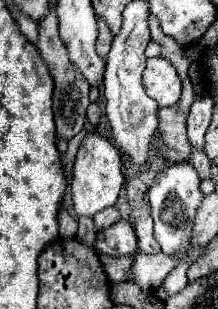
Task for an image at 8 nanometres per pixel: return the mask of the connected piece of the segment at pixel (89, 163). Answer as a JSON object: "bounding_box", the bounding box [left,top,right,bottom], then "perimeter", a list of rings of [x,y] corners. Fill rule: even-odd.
{"bounding_box":[72,134,124,218],"perimeter":[[[88,134],[84,136],[78,154],[76,154],[76,162],[74,162],[74,172],[72,172],[72,202],[74,202],[74,210],[78,214],[78,218],[88,216],[94,218],[94,214],[116,206],[116,200],[120,196],[122,184],[124,184],[124,176],[122,176],[122,162],[120,162],[120,154],[118,150],[100,134]]]}

